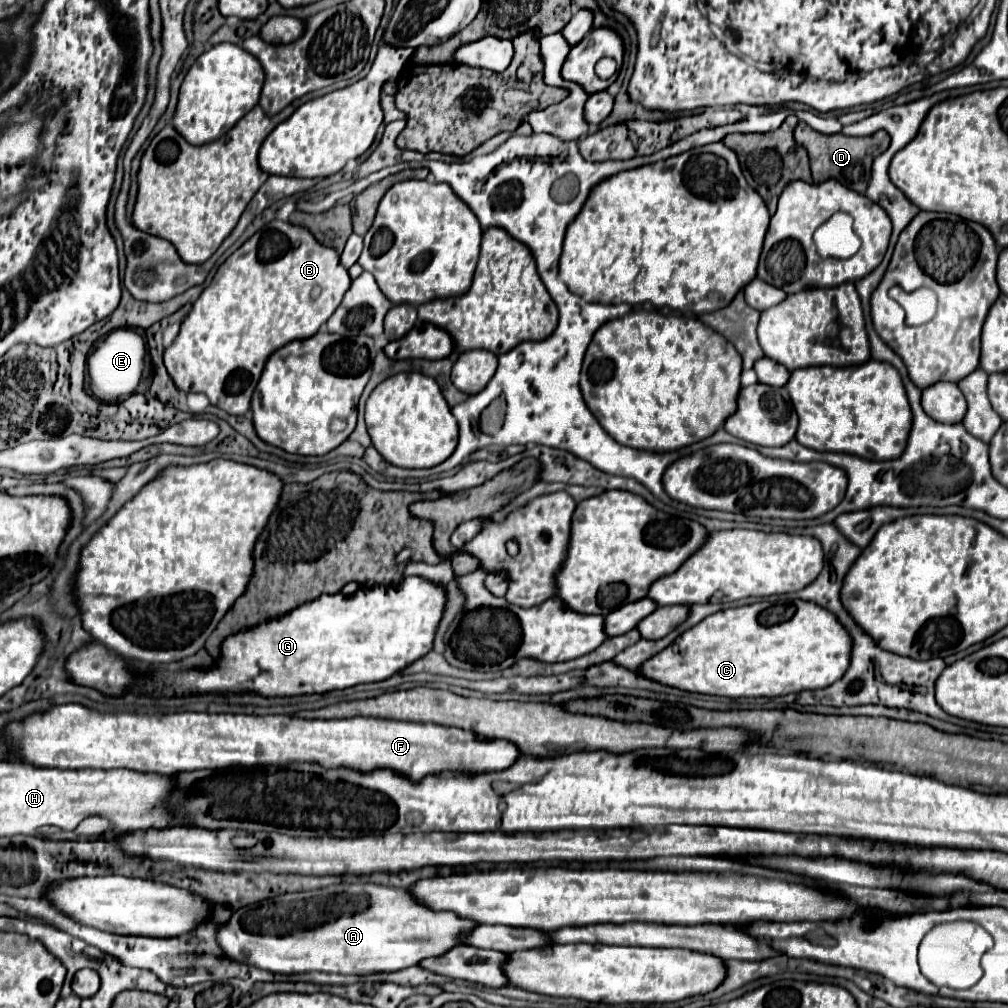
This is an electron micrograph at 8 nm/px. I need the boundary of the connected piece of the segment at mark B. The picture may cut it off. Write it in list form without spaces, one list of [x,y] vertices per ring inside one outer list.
[[[272,220],[242,244],[216,272],[210,286],[194,302],[180,326],[180,334],[164,352],[164,364],[174,384],[184,392],[204,392],[210,404],[228,414],[246,414],[252,392],[260,380],[268,356],[292,340],[310,338],[334,314],[350,288],[350,274],[340,264],[334,248],[322,246],[310,230],[290,222]]]

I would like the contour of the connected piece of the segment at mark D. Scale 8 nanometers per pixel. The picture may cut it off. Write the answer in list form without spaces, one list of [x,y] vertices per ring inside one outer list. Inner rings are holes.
[[[798,122],[796,130],[794,130],[794,138],[798,144],[802,144],[808,154],[810,154],[810,166],[812,166],[812,178],[816,184],[824,182],[824,180],[838,180],[840,184],[864,194],[868,180],[870,180],[870,170],[872,170],[872,160],[882,154],[888,144],[890,144],[890,136],[886,130],[878,130],[872,136],[864,136],[864,138],[852,138],[852,136],[844,136],[844,134],[820,134],[816,130],[812,130],[806,122]]]

